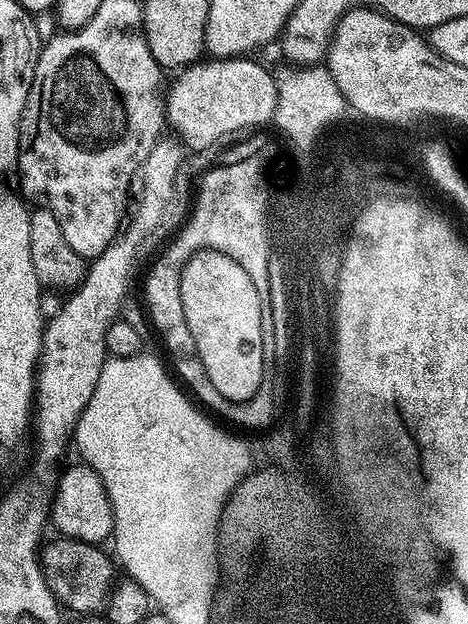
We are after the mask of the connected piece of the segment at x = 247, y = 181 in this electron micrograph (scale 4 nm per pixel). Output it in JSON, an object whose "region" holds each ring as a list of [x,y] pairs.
{"region":[[[246,158],[243,162],[230,165],[218,163],[216,167],[202,178],[201,189],[197,192],[197,205],[194,206],[193,213],[190,216],[188,213],[179,231],[164,245],[165,253],[150,266],[149,273],[145,276],[145,308],[149,311],[149,320],[153,323],[158,338],[165,343],[166,350],[174,352],[174,357],[177,358],[188,357],[195,346],[195,338],[191,338],[191,330],[187,327],[187,318],[183,314],[181,279],[184,276],[185,267],[197,253],[206,250],[218,252],[239,262],[239,266],[247,270],[251,282],[255,282],[255,290],[259,290],[259,296],[271,298],[265,240],[265,181],[262,180],[260,161]]]}

